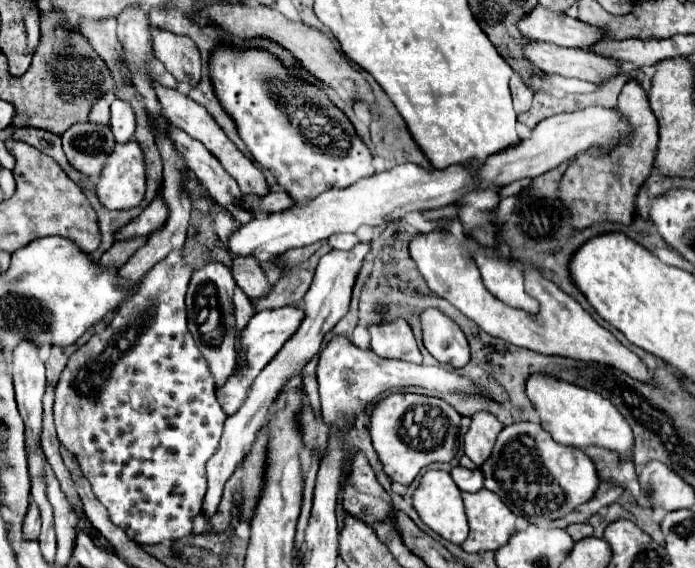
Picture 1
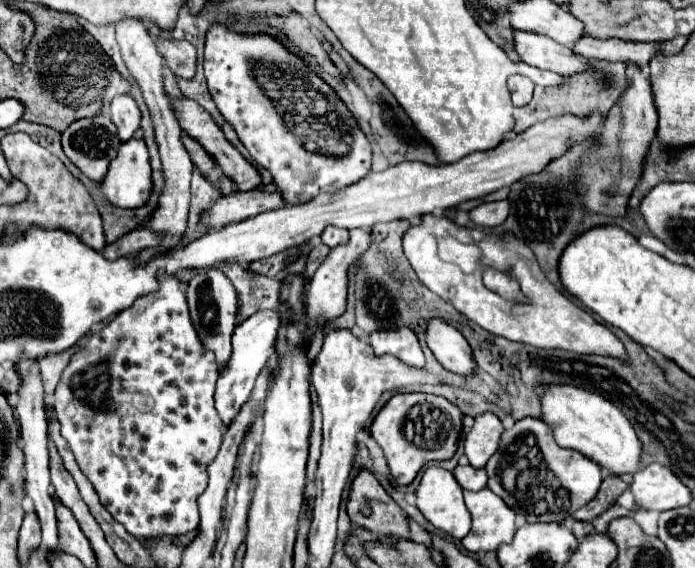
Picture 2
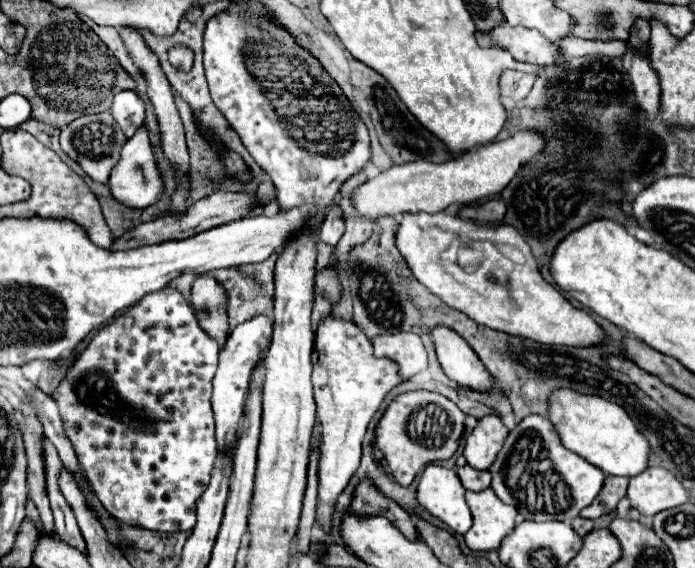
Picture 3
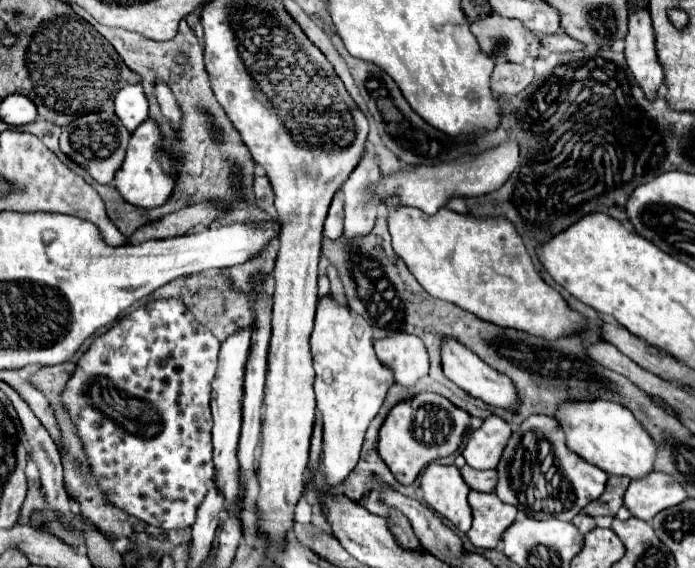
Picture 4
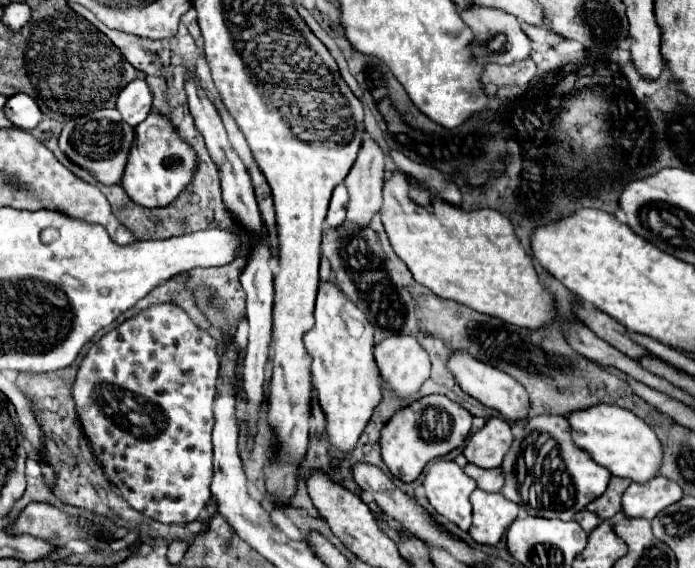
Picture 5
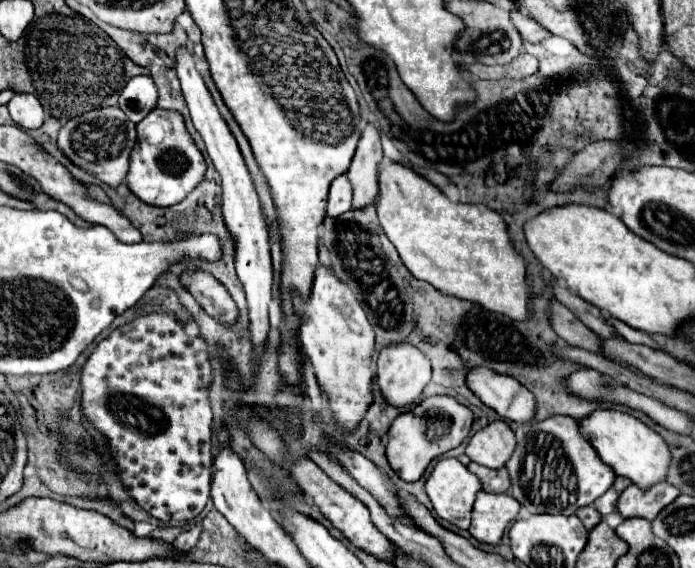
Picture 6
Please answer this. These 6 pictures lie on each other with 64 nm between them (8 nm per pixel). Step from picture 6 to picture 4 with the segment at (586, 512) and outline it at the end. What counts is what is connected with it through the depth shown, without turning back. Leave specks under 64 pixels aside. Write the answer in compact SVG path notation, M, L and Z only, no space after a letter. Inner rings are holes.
M580 512L580 514L572 520L572 524L574 524L582 534L588 534L588 532L594 528L594 518L590 518L588 514Z

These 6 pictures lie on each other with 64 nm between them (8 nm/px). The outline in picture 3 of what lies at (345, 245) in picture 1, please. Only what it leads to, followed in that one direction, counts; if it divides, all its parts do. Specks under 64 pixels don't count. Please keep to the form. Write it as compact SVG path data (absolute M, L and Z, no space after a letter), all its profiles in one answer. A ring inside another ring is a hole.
M332 210L324 220L324 224L320 226L320 240L330 246L336 246L342 234L344 234L344 222L338 218L338 212Z

